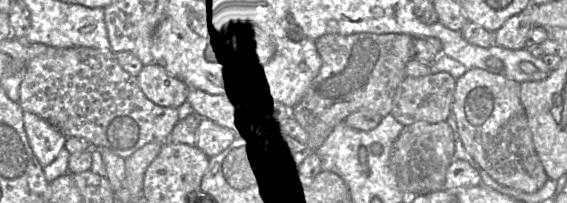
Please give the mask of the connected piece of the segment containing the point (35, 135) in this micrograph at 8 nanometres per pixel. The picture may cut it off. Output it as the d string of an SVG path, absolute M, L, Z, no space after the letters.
M24 111L24 129L32 151L42 167L47 166L65 148L66 136L48 121Z

